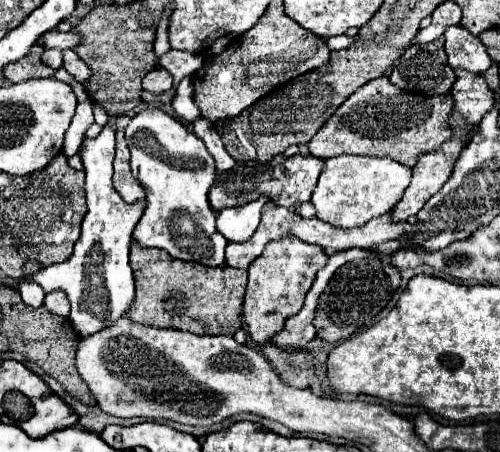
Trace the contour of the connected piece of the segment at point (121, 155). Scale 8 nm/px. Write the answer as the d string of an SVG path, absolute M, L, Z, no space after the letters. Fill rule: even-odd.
M128 116L116 118L116 160L114 160L114 188L124 198L124 202L134 204L146 198L144 188L132 178L130 172L130 150L124 138L124 126L128 124Z

